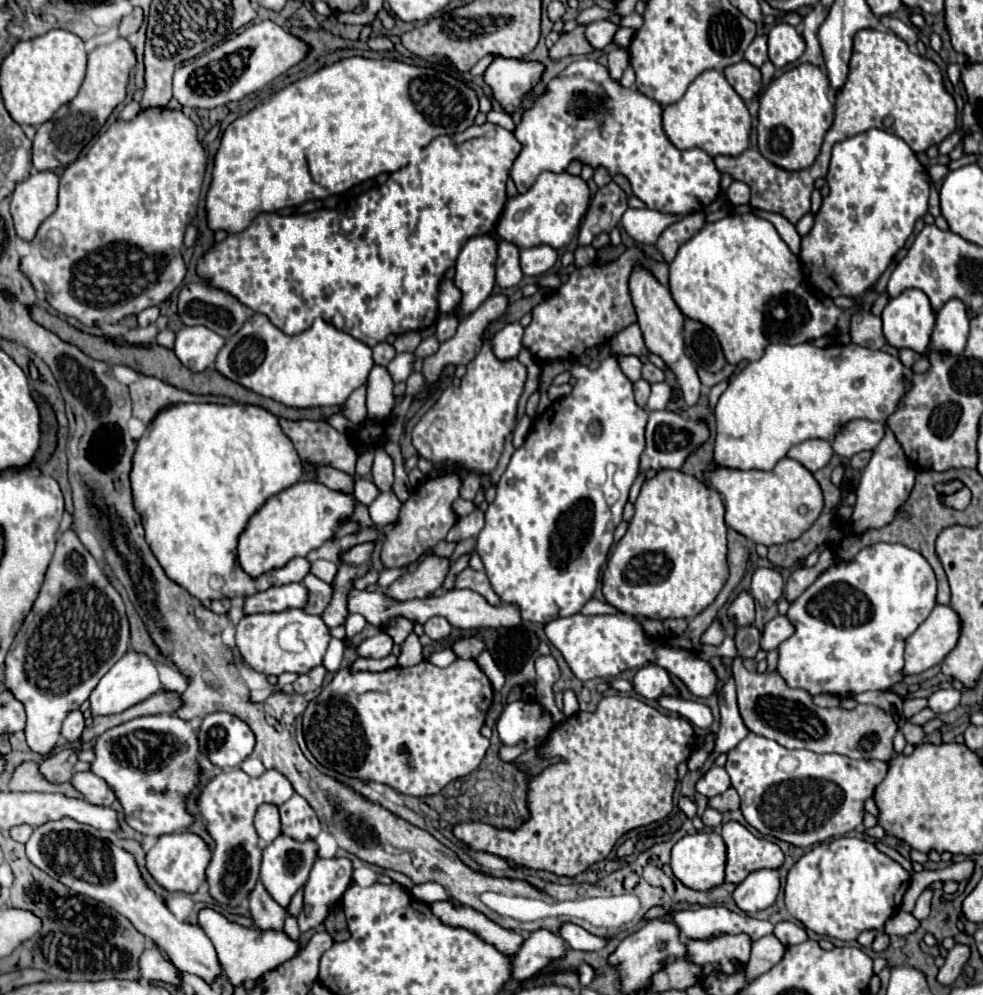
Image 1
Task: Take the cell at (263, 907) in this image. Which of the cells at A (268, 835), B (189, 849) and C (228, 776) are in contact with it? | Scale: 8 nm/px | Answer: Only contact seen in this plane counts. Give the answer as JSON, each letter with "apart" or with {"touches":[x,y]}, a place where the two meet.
{"A":"apart","B":"apart","C":{"touches":[251,890]}}

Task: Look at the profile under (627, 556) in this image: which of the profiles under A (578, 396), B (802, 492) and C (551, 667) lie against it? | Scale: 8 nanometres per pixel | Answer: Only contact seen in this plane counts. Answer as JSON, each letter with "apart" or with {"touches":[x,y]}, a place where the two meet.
{"A":{"touches":[606,561]},"B":{"touches":[723,501]},"C":"apart"}

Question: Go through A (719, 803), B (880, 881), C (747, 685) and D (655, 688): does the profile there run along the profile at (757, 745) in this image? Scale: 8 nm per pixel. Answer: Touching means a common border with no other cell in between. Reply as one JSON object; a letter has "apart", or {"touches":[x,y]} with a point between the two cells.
{"A":{"touches":[738,795]},"B":{"touches":[829,839]},"C":{"touches":[814,751]},"D":"apart"}

